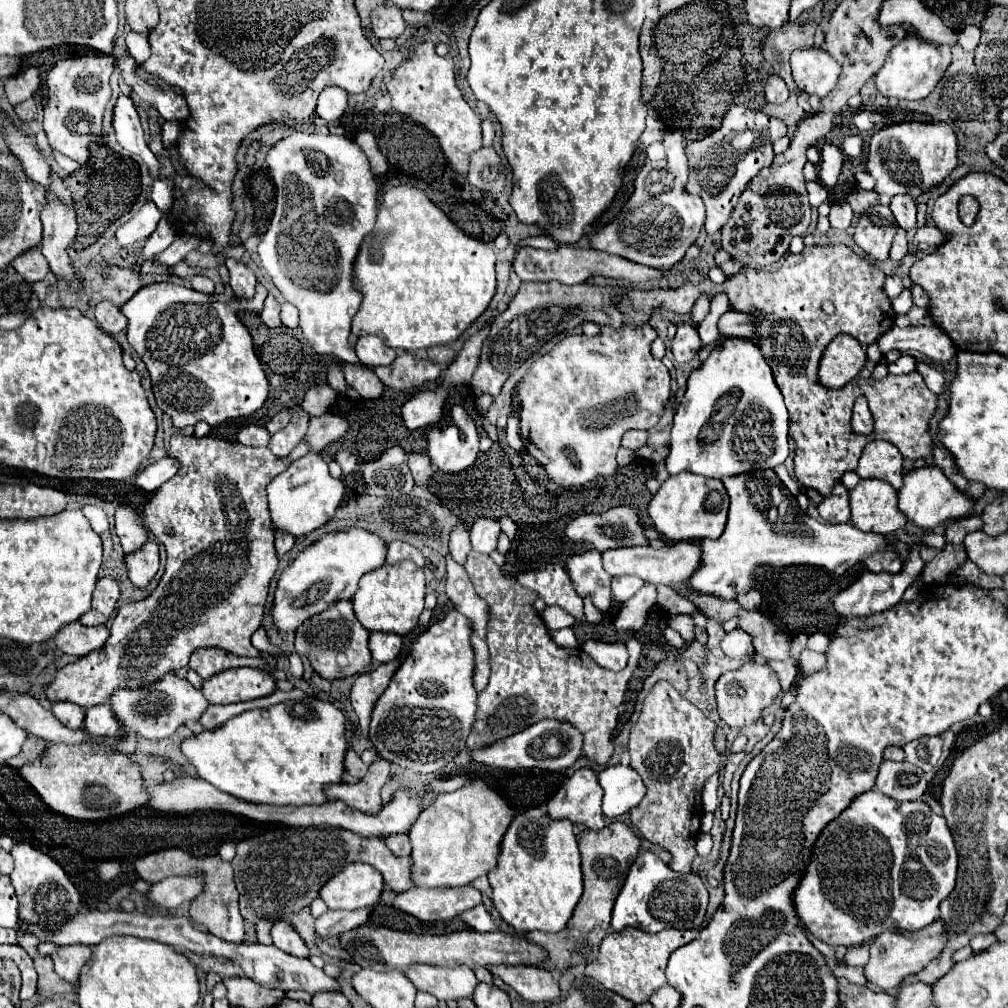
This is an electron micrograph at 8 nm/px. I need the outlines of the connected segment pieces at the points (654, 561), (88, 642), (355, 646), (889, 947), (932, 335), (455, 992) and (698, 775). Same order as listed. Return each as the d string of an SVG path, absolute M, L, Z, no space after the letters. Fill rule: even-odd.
M676 542L666 548L652 548L652 546L614 548L602 554L602 566L610 576L634 574L640 576L644 582L666 584L666 586L674 586L688 580L700 568L700 560L702 560L702 550L698 542Z
M72 622L64 626L56 636L54 642L64 654L72 656L86 656L94 650L104 648L110 630L106 626L84 626L80 622Z
M340 600L338 604L330 606L322 614L306 620L296 630L296 652L300 656L308 656L312 662L312 668L326 680L338 680L348 678L354 674L360 674L368 668L372 656L368 652L368 630L358 622L354 616L352 604L348 600Z
M936 920L936 924L930 924L928 928L920 932L904 932L904 934L902 932L882 932L880 936L874 938L870 946L870 958L864 966L864 978L870 984L878 986L880 990L888 992L900 986L906 976L920 972L930 960L940 956L940 948L944 948L944 940L946 940L946 934L944 934L942 920Z
M892 326L884 336L880 336L878 346L882 354L888 350L912 350L920 352L934 362L952 360L958 352L956 344L940 326L918 326L918 328L898 328Z
M412 964L404 970L408 980L422 992L434 994L438 1000L460 1000L470 998L478 980L470 968L456 966L428 966L428 964Z
M662 680L646 696L640 720L630 732L630 766L646 786L646 796L630 810L630 820L646 840L670 852L672 860L668 866L678 872L690 872L692 860L696 858L696 840L704 816L704 782L728 762L728 751L721 755L712 744L714 730L716 724L710 718L682 698L670 682Z

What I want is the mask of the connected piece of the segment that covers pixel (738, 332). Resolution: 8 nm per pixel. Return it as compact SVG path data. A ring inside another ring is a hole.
M728 310L718 320L720 336L736 336L736 338L750 338L754 336L754 322L752 316L744 316L744 312Z

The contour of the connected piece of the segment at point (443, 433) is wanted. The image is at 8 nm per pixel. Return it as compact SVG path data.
M462 406L450 410L450 420L428 432L428 456L442 472L462 472L474 464L480 452L476 422Z

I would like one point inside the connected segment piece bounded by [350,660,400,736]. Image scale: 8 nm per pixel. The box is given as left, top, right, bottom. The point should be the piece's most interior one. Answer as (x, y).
(367, 687)

